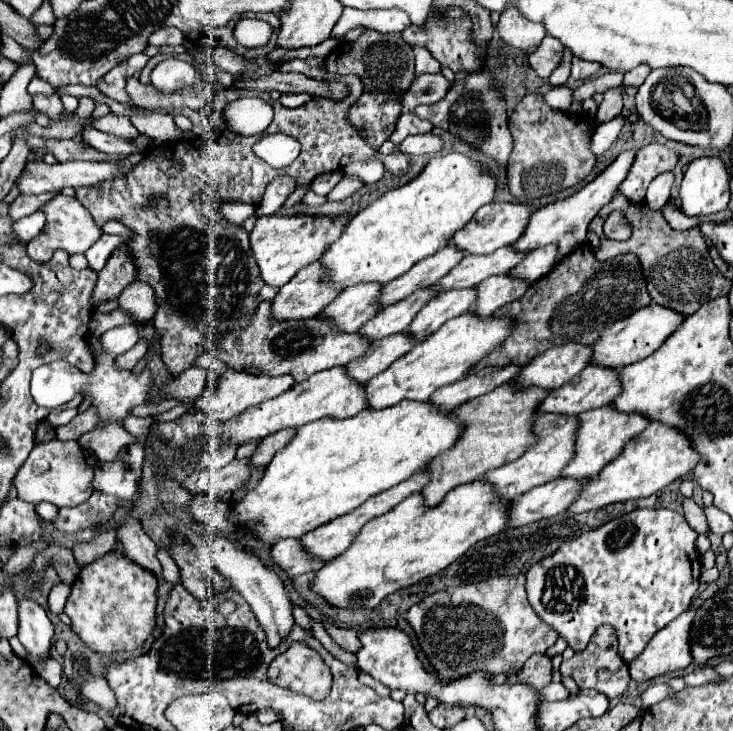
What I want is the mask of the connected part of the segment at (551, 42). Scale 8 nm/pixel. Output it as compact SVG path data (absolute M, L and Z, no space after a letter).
M546 34L546 38L540 44L540 48L534 54L530 54L530 68L540 78L546 80L554 72L554 68L560 66L562 56L564 56L564 46L556 38Z

